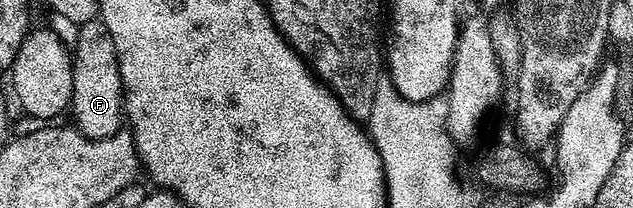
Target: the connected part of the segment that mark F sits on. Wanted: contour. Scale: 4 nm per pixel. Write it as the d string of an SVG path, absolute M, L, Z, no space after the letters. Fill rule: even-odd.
M90 19L75 29L76 50L71 53L73 94L70 105L71 123L77 132L91 140L110 138L121 131L126 120L124 110L124 83L120 77L118 58L110 30L103 20Z

